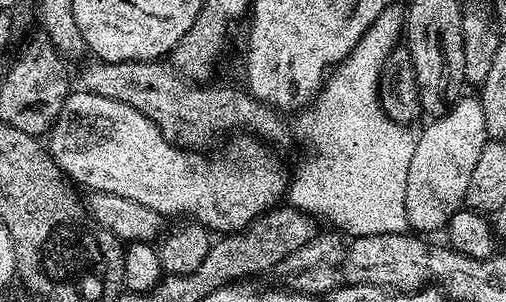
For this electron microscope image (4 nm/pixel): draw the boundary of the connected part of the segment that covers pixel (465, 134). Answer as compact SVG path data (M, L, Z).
M477 95L465 96L455 100L445 115L433 119L430 125L417 135L418 140L409 163L405 191L405 209L408 210L410 228L415 231L424 234L430 234L426 232L436 229L439 231L445 227L452 214L463 207L472 171L489 139L481 99Z

